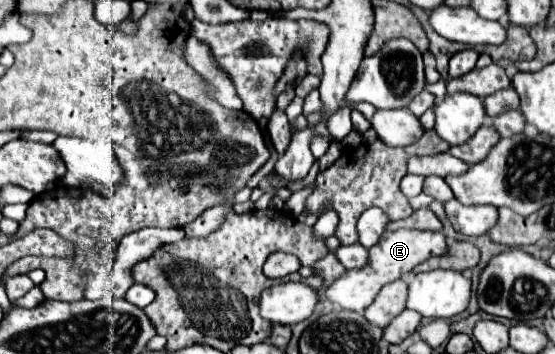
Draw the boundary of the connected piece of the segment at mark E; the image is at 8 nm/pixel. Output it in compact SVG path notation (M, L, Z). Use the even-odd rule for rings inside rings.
M408 229L384 231L380 241L368 249L368 263L362 269L344 271L332 285L326 287L326 297L340 309L364 311L374 301L382 285L404 277L428 257L444 253L446 253L446 239L438 231L408 231Z

